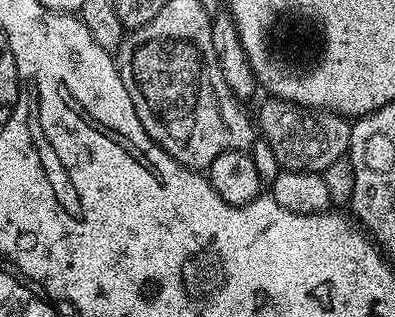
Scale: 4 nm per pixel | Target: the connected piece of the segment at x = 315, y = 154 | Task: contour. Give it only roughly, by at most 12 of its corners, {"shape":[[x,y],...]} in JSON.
{"shape":[[276,97],[255,111],[287,171],[346,158],[344,115]]}

